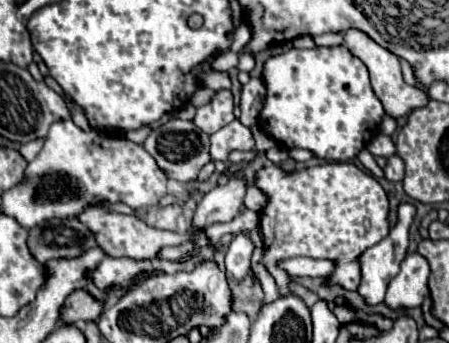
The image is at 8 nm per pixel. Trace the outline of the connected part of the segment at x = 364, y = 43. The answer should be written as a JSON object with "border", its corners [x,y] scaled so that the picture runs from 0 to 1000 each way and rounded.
{"border":[[[784,79],[784,85],[771,85],[762,102],[766,102],[766,131],[780,143],[780,155],[793,160],[793,166],[820,195],[829,259],[833,259],[837,283],[851,294],[855,324],[860,324],[869,341],[878,341],[878,347],[900,341],[900,335],[909,335],[922,312],[944,312],[944,306],[953,300],[953,283],[949,283],[935,259],[909,248],[909,242],[895,230],[891,172],[886,172],[878,155],[869,155],[864,143],[855,143],[851,131],[842,131],[833,114],[824,114],[824,108],[820,108],[811,90],[802,90],[802,85],[788,85],[788,79]]]}

